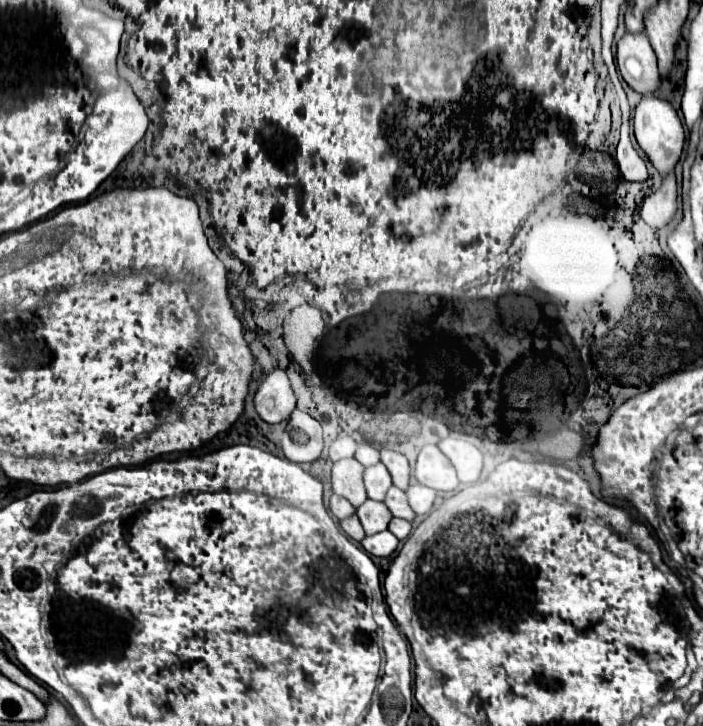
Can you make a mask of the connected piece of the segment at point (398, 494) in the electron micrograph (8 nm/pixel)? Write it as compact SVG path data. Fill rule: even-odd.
M395 485L387 491L387 495L385 495L385 505L391 509L391 513L393 513L395 517L403 517L403 519L407 519L407 521L413 521L413 519L415 519L415 513L413 513L413 509L411 509L409 503L407 503L405 493L403 493L399 487L395 487Z

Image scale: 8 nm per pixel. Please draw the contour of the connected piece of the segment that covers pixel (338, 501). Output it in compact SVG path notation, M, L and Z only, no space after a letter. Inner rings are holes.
M337 493L331 495L331 499L329 499L329 509L331 509L331 513L333 513L337 519L343 519L343 517L355 513L355 507L349 505L347 499L341 499L341 495L337 495Z

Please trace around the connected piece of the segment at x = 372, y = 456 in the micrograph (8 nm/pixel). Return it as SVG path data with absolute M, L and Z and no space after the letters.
M361 439L361 441L357 443L355 459L357 459L361 465L373 465L373 463L379 461L379 449L377 449L373 443Z

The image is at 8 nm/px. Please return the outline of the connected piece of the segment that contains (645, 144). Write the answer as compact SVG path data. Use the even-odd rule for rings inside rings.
M655 93L643 95L635 107L635 119L633 121L635 121L635 137L637 137L639 147L647 153L649 161L657 167L657 171L661 175L667 175L675 167L675 163L679 161L681 151L683 151L683 143L685 143L683 125L681 125L677 111L673 109L673 105L667 99L657 97Z

